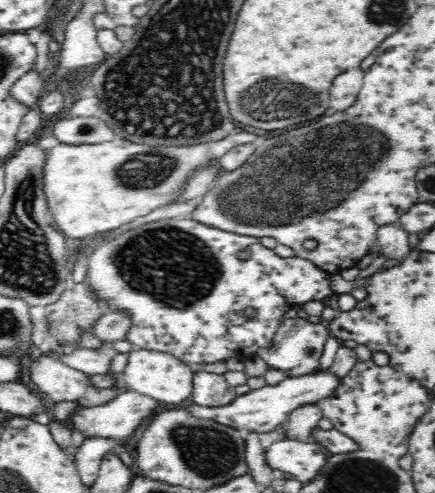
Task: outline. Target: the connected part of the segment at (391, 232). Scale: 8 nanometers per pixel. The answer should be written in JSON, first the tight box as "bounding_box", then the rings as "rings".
{"bounding_box":[376,224,411,264],"rings":[[[390,224],[378,229],[376,244],[380,254],[386,260],[393,260],[396,264],[406,260],[406,256],[411,251],[408,234],[401,230],[399,224]]]}

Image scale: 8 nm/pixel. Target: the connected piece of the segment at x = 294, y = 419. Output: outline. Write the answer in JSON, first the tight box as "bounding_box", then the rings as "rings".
{"bounding_box":[283,405,323,442],"rings":[[[319,405],[294,410],[283,424],[286,438],[298,442],[311,441],[312,432],[319,428],[318,422],[322,420],[322,417],[323,412]]]}

